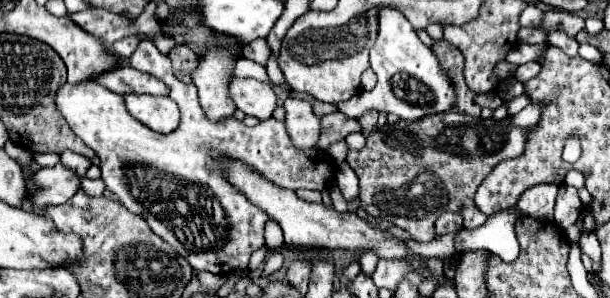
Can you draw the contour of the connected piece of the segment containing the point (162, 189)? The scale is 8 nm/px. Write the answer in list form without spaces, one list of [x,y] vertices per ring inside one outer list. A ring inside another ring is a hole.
[[[141,40],[137,50],[129,58],[129,65],[133,68],[157,76],[169,88],[169,97],[174,100],[180,110],[179,130],[171,134],[159,134],[149,130],[145,124],[135,120],[127,108],[125,100],[117,96],[115,92],[101,88],[97,82],[83,82],[79,86],[63,84],[59,88],[59,94],[55,96],[57,110],[67,118],[67,124],[71,130],[99,156],[101,164],[101,178],[107,186],[107,190],[113,192],[113,196],[133,214],[139,214],[149,228],[163,238],[167,244],[171,244],[179,256],[183,256],[193,270],[205,270],[211,274],[229,274],[237,268],[247,268],[249,256],[253,250],[261,248],[265,244],[263,230],[269,220],[269,216],[251,204],[243,192],[239,192],[223,174],[223,170],[217,166],[221,160],[239,160],[247,164],[251,170],[259,172],[263,178],[273,182],[275,186],[287,188],[287,190],[317,190],[323,192],[329,182],[333,180],[337,166],[331,156],[323,154],[321,150],[313,148],[311,152],[297,150],[287,134],[287,128],[283,122],[277,122],[275,118],[269,118],[267,122],[259,122],[257,126],[249,128],[237,118],[229,116],[223,122],[211,122],[197,98],[197,90],[193,84],[183,84],[173,76],[171,60],[161,54],[151,40]]]

